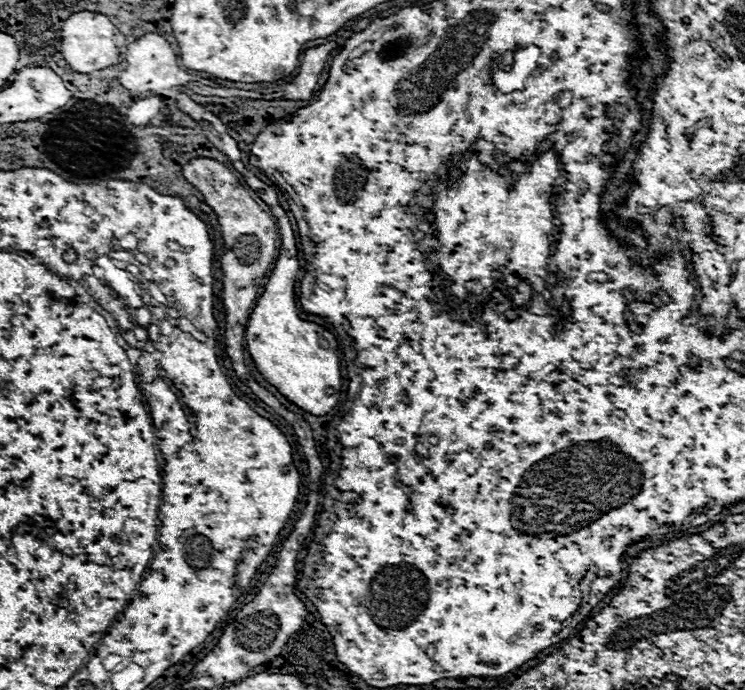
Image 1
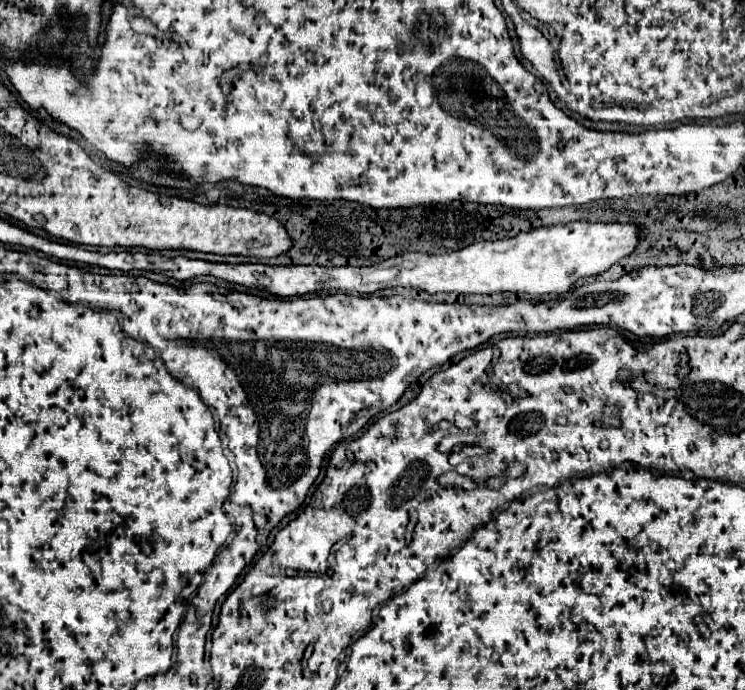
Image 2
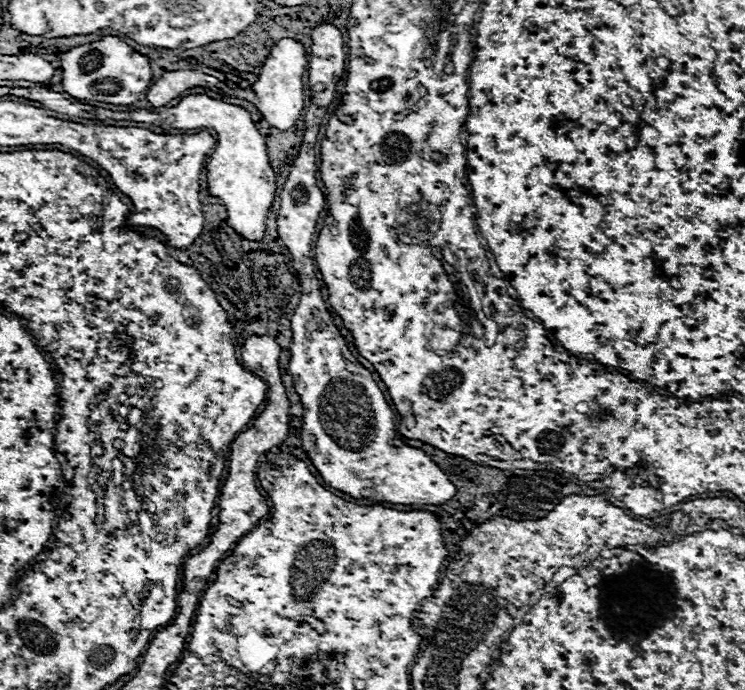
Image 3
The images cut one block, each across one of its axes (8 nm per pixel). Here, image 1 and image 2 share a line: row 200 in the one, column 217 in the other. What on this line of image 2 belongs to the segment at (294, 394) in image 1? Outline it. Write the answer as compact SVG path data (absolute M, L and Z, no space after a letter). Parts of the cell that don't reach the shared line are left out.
M570 222L564 226L538 228L532 232L520 232L514 238L504 238L496 242L478 242L450 254L426 254L426 252L410 252L398 258L390 258L380 262L378 266L368 268L322 268L322 266L266 266L266 264L212 264L202 260L188 258L164 258L160 254L144 254L144 252L110 252L110 254L46 254L58 260L82 262L88 266L100 266L108 270L146 270L146 272L166 272L176 280L192 280L196 276L216 276L220 280L240 284L246 288L256 288L268 292L272 296L290 298L314 292L362 292L370 294L382 288L420 288L430 294L434 292L456 292L456 294L498 294L498 292L514 292L514 294L556 294L562 296L570 290L570 286L584 278L596 276L608 270L618 260L626 258L634 252L640 240L640 230L636 224L590 224L590 222Z

